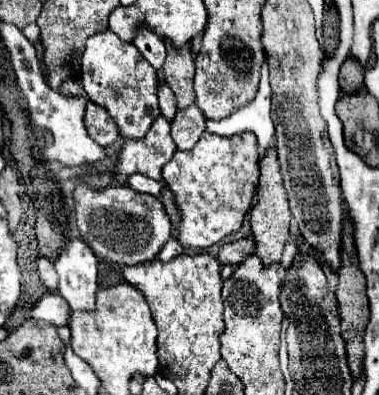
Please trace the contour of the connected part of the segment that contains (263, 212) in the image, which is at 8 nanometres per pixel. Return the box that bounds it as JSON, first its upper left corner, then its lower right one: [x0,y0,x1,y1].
[251,151,291,265]

